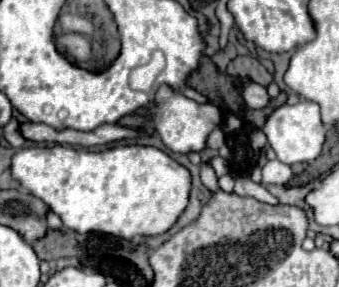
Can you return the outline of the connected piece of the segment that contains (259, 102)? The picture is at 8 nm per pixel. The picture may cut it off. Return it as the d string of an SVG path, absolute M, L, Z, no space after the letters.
M245 81L245 83L239 83L237 87L239 87L239 93L241 93L241 97L243 97L243 101L245 101L247 107L261 109L261 107L267 105L269 95L267 95L267 91L265 91L263 85L259 85L255 81Z

